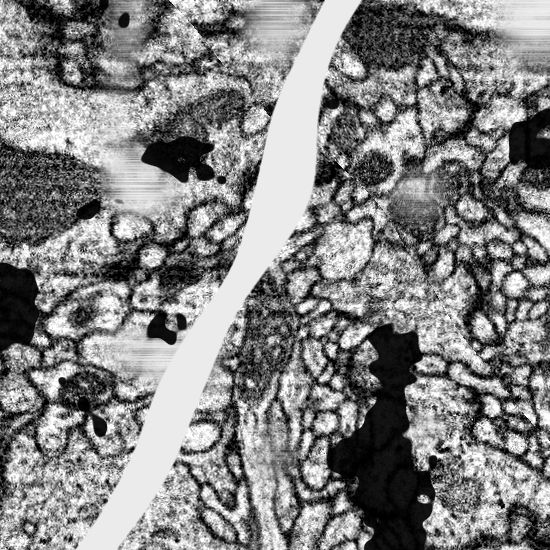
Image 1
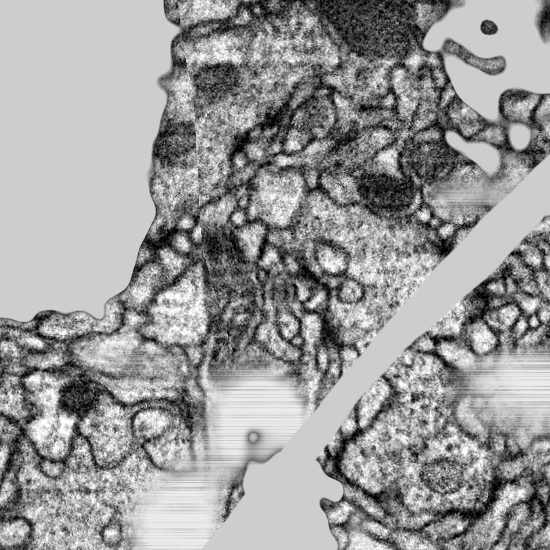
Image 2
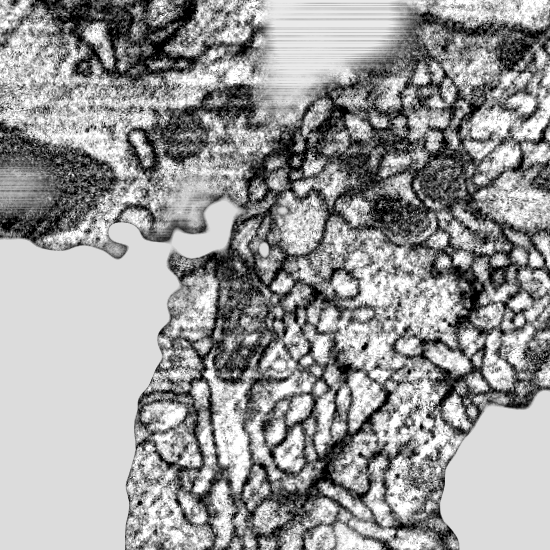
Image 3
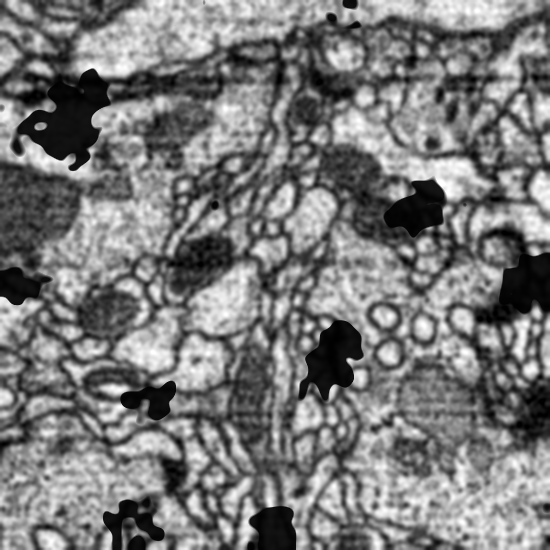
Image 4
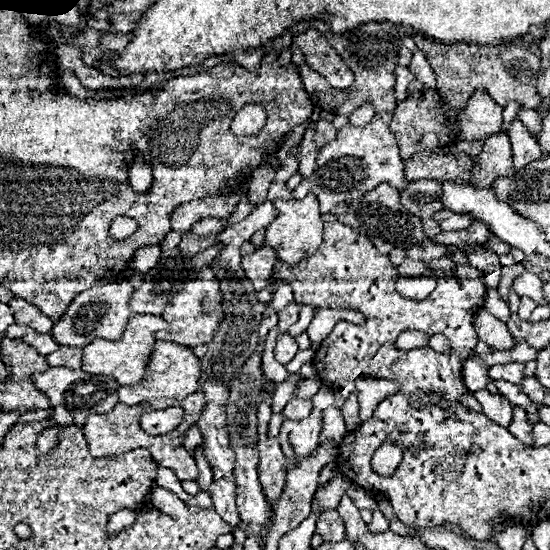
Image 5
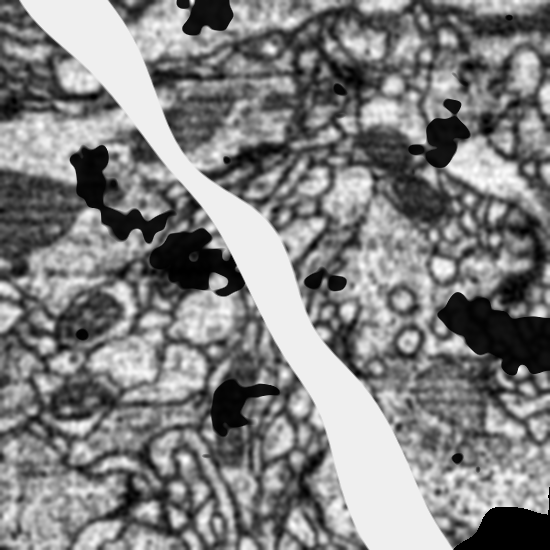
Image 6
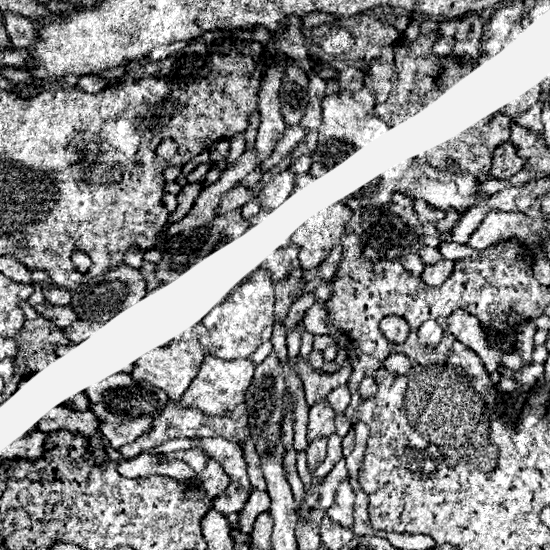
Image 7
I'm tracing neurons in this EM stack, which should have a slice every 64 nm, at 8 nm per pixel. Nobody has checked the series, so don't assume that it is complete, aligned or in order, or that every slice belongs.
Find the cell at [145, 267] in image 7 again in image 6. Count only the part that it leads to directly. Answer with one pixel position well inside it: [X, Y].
[144, 285]

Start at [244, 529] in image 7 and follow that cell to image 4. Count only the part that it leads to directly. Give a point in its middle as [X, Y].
[230, 502]

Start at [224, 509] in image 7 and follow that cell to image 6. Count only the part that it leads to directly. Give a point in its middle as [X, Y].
[177, 492]

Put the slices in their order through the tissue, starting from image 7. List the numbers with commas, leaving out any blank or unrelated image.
7, 4, 6, 5, 1, 3, 2

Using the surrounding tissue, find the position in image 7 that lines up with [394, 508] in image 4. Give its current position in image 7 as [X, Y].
[401, 517]

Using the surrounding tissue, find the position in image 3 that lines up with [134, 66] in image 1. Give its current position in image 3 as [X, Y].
[143, 63]

